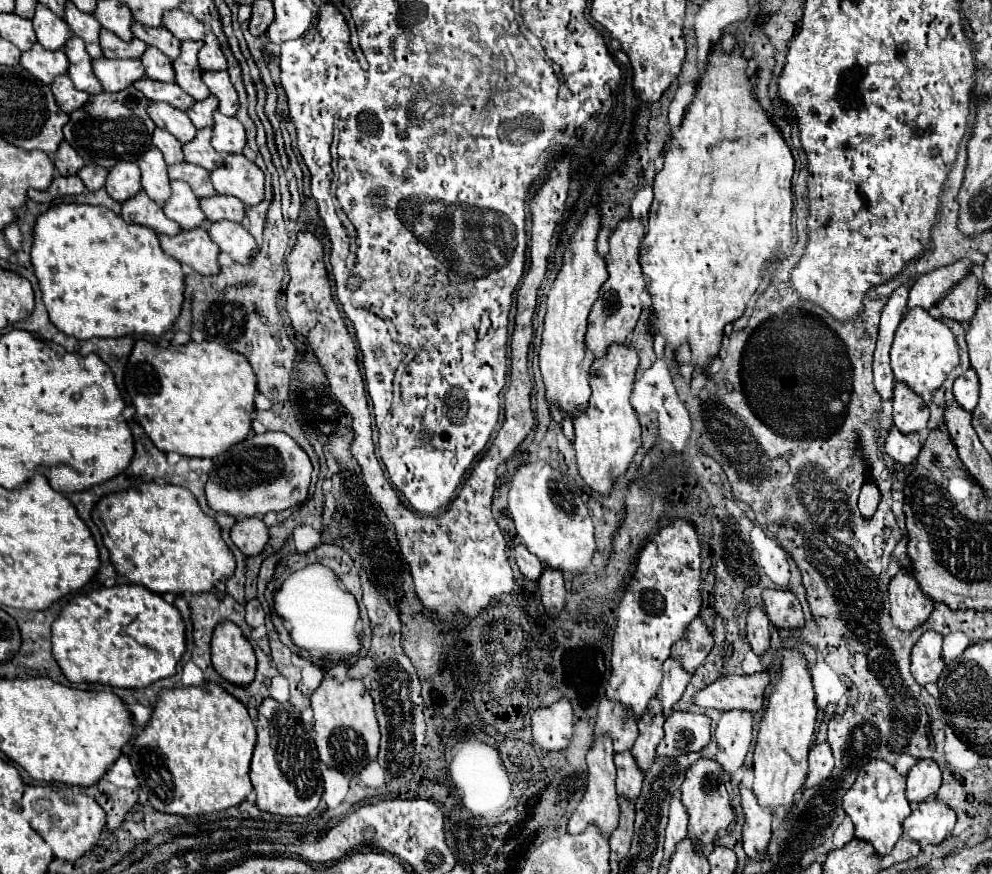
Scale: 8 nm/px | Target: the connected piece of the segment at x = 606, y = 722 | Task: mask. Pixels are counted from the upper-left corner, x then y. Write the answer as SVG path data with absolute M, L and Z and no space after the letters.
M605 695L599 703L595 733L611 733L615 751L627 751L637 739L637 719L619 701Z

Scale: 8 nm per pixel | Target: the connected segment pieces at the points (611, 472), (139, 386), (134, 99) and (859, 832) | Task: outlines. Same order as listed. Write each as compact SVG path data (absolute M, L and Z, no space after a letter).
M609 345L605 355L595 357L591 365L591 397L587 409L573 415L573 447L577 451L577 467L583 481L599 493L611 491L615 477L627 469L637 447L641 445L637 413L629 403L637 365L639 355L631 345Z
M139 339L125 365L125 389L135 407L137 421L145 429L147 437L155 443L155 447L163 453L175 451L183 457L213 459L217 457L217 453L229 449L229 445L243 441L251 431L251 419L255 413L253 399L257 395L257 377L249 361L241 353L225 349L219 343L189 341L185 345L169 345L163 349L145 339Z
M127 87L119 93L99 93L91 95L89 101L69 115L69 123L63 127L65 141L87 161L101 165L105 169L113 167L115 161L137 161L145 149L151 149L153 121L147 115L149 101L137 93L137 89Z
M877 757L859 769L857 781L843 795L841 805L843 805L843 811L853 821L855 837L873 843L879 855L887 855L899 841L903 833L903 821L911 813L909 801L905 797L905 775L897 773L897 769L891 763Z

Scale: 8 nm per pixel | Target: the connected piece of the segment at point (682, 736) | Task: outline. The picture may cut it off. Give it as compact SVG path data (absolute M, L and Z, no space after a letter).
M673 711L665 721L665 737L657 745L657 755L679 757L703 749L711 739L711 719L707 715Z

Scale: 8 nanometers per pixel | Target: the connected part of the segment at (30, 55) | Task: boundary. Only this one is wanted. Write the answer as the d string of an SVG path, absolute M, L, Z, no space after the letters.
M35 43L29 51L21 53L19 63L47 85L53 81L53 77L67 73L69 67L69 61L63 51L47 51L39 43Z

